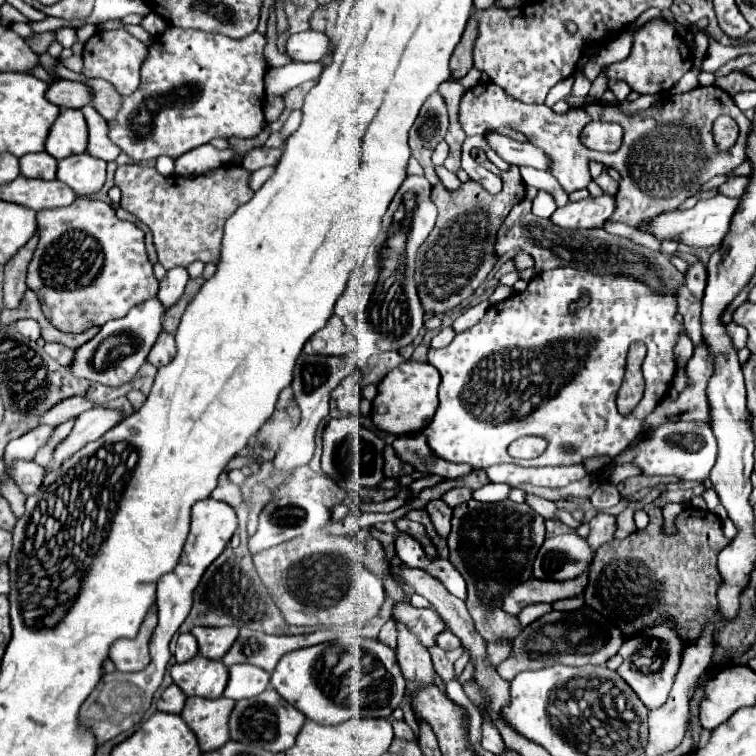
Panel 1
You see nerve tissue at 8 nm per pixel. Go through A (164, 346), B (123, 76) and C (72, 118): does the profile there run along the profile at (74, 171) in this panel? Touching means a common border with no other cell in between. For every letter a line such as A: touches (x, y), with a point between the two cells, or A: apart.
A: apart
B: apart
C: touches (72, 155)

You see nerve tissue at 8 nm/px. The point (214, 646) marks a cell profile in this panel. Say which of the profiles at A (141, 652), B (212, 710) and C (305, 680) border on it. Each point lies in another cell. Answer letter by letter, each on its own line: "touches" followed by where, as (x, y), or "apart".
A: apart
B: apart
C: apart

